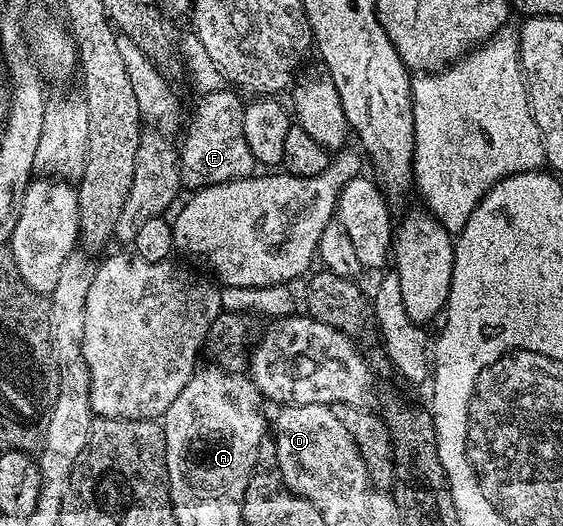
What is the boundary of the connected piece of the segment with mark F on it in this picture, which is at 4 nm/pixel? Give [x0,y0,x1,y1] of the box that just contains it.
[179,86,257,190]

